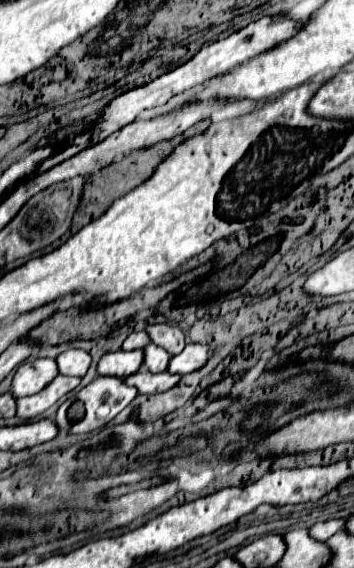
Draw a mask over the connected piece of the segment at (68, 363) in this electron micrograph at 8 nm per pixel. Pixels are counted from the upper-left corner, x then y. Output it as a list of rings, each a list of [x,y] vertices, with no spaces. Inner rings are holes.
[[[71,349],[71,351],[65,351],[57,357],[57,365],[59,365],[61,375],[83,377],[91,365],[91,355],[81,349]]]

